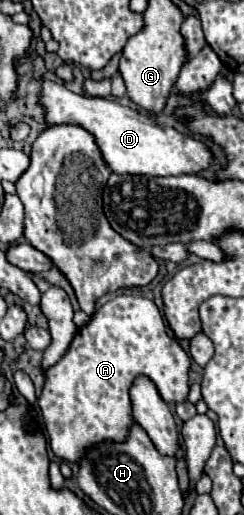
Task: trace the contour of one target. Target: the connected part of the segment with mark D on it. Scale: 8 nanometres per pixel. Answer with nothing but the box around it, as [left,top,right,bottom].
[41,80,215,174]

